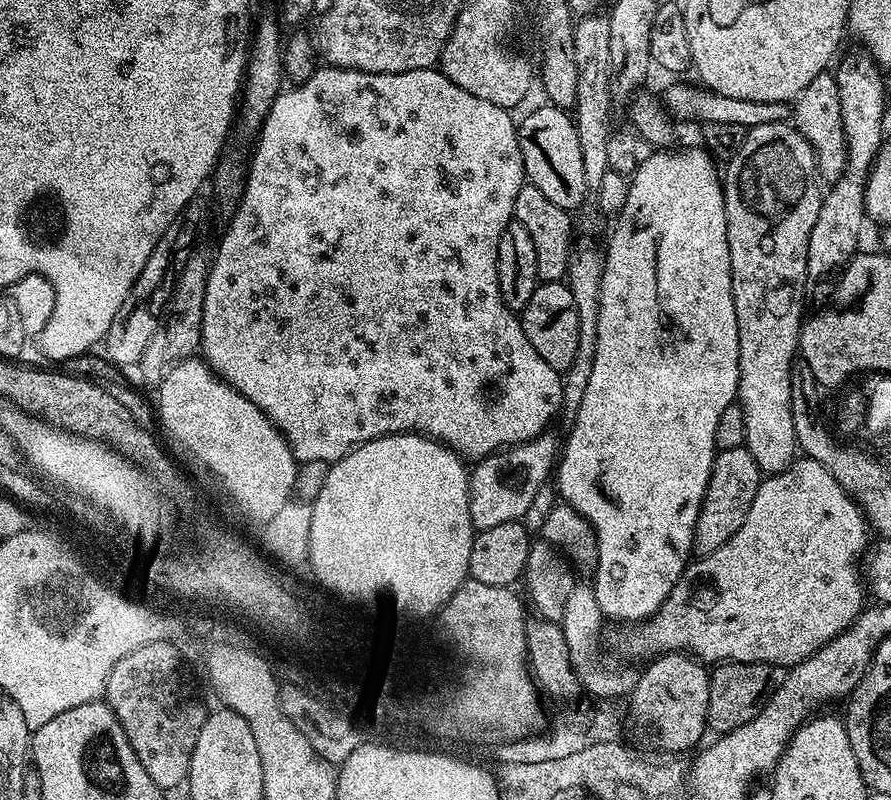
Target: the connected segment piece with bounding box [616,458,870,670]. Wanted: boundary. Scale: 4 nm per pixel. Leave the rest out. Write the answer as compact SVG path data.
M797 458L793 460L792 465L781 472L773 472L767 478L761 479L758 490L754 494L754 502L750 502L750 510L746 514L746 522L738 526L738 530L718 550L703 553L700 560L693 559L688 567L680 575L680 581L670 590L666 602L648 620L642 620L633 623L625 632L620 632L616 636L616 648L624 656L648 656L655 658L663 656L665 652L683 652L708 666L723 664L727 661L746 662L747 664L767 664L775 666L781 664L784 670L791 669L792 665L800 664L810 654L814 654L830 642L842 630L846 630L853 624L860 613L866 607L866 584L862 579L862 568L858 563L858 558L863 557L866 549L869 547L868 532L870 525L864 519L864 513L860 510L860 505L849 496L838 482L834 482L834 474L826 470L818 462L807 458Z

